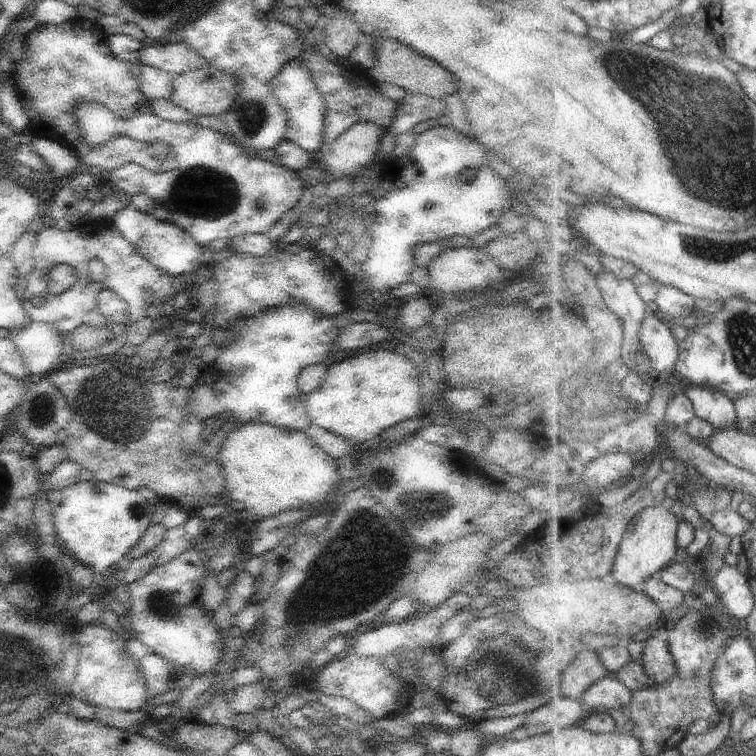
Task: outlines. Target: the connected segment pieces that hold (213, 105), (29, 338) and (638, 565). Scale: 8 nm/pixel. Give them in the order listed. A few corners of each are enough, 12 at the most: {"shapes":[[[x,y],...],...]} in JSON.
{"shapes":[[[216,66],[180,74],[170,102],[194,116],[232,108],[238,80]],[[30,320],[8,338],[30,379],[52,374],[66,357],[60,330]],[[663,506],[640,513],[609,580],[643,591],[678,554],[681,519]]]}

